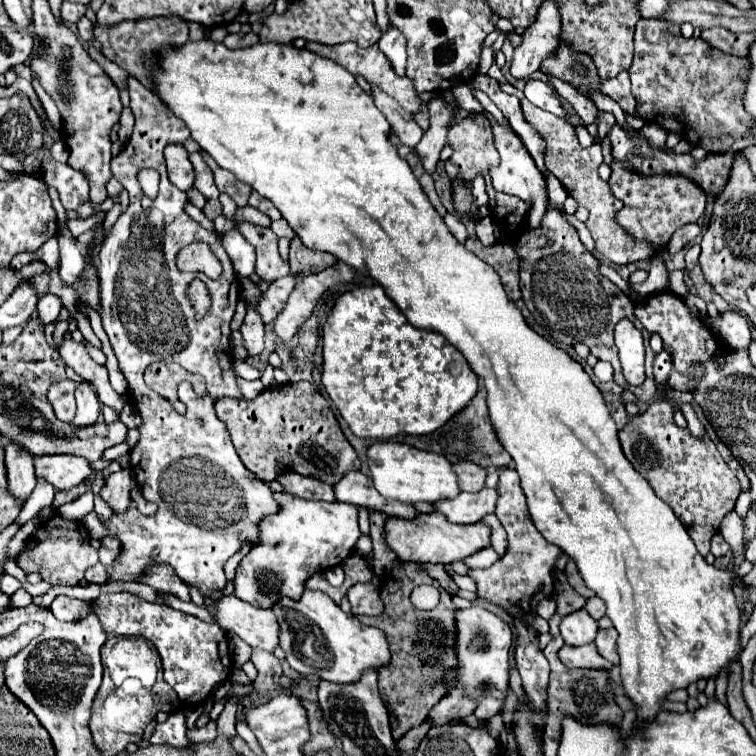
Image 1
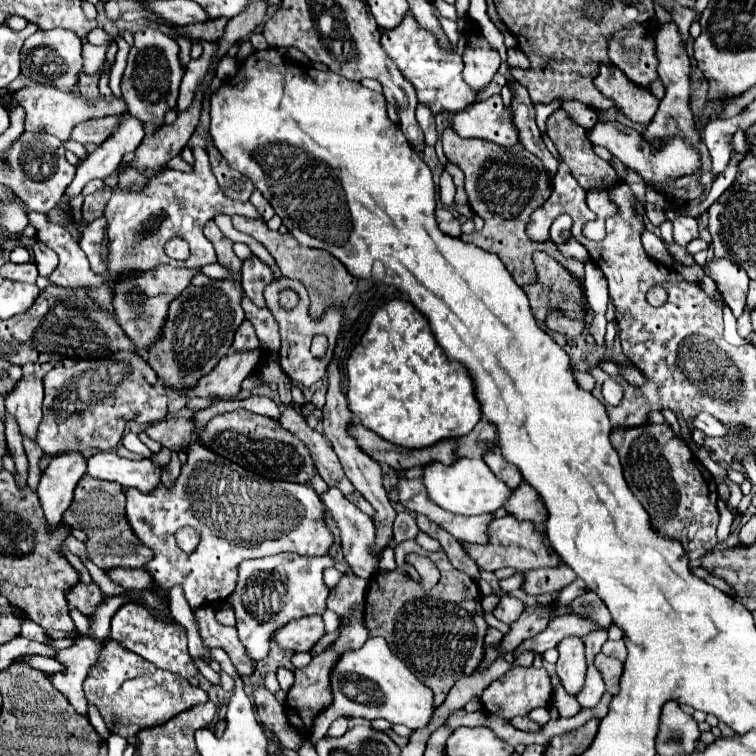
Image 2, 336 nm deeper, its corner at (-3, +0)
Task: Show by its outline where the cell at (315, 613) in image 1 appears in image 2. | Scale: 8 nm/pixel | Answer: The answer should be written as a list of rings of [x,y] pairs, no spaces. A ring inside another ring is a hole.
[[[370,637],[360,649],[344,651],[332,667],[330,685],[334,701],[328,709],[316,715],[308,741],[316,745],[328,731],[330,723],[342,715],[364,719],[386,719],[390,723],[402,723],[410,729],[426,727],[432,717],[432,691],[424,687],[412,671],[388,649],[380,637]]]

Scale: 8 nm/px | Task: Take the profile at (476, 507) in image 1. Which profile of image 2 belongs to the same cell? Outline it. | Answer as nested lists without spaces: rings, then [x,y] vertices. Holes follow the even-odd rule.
[[[522,483],[516,491],[512,491],[512,495],[504,501],[504,511],[516,519],[528,519],[536,525],[546,521],[546,511],[542,509],[540,497],[528,483]]]

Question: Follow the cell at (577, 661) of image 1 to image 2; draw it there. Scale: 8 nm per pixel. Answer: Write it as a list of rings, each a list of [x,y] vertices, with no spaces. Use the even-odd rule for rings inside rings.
[[[598,653],[594,657],[594,665],[602,673],[602,679],[606,683],[606,691],[614,695],[618,691],[618,681],[620,681],[620,675],[622,675],[622,661]]]

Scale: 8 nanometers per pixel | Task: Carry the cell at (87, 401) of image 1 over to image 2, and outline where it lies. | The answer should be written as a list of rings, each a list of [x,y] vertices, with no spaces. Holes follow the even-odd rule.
[[[68,449],[56,455],[42,473],[36,493],[50,527],[60,525],[62,511],[70,507],[74,487],[84,477],[84,473],[86,459],[80,449]]]

